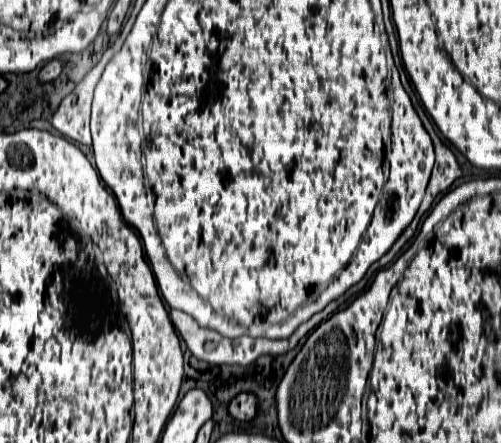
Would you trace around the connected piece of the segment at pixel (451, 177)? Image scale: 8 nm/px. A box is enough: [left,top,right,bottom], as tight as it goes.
[406,89,462,217]

